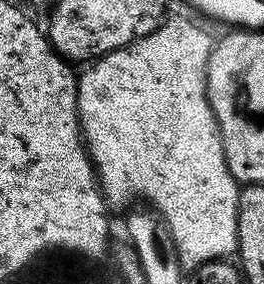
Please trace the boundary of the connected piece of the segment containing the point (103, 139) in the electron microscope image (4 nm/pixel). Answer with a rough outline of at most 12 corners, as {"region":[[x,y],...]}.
{"region":[[185,18],[80,71],[110,207],[142,198],[182,267],[237,248],[209,103]]}

